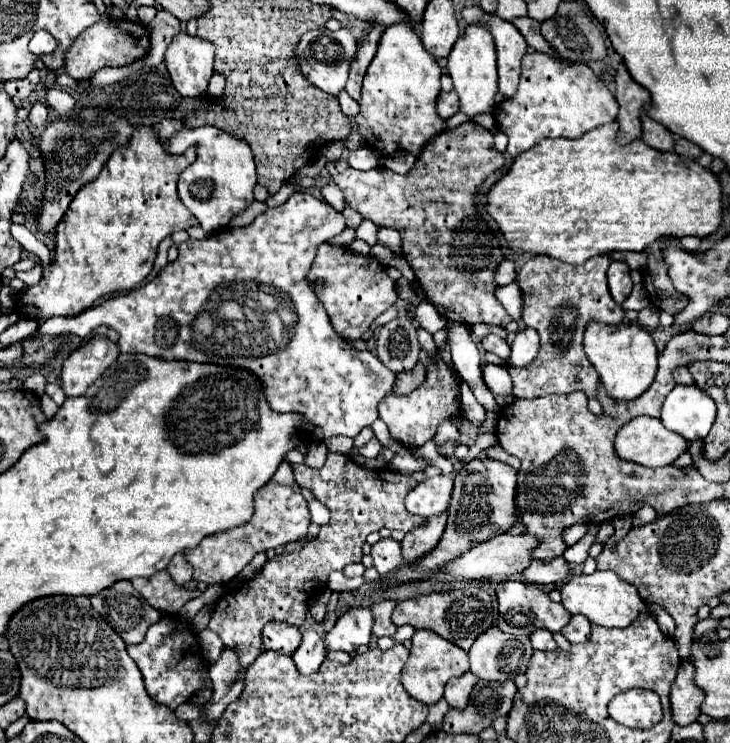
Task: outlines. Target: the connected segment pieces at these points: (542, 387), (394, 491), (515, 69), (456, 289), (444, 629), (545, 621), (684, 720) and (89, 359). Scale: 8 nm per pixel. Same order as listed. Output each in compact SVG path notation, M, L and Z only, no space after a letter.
M535 255L519 269L517 283L523 291L523 301L525 301L523 303L523 321L527 327L533 327L541 335L541 349L539 349L539 357L531 365L527 365L523 369L515 369L509 365L509 373L513 377L513 395L517 399L535 399L535 397L551 395L551 393L569 393L573 389L583 389L587 393L587 397L591 401L595 401L595 407L601 407L601 403L597 399L599 375L583 353L583 333L585 333L587 323L591 323L591 321L607 323L607 325L619 325L623 321L623 309L613 301L613 297L607 289L605 273L607 273L611 261L613 259L609 255L597 255L597 257L591 257L583 265L567 265L567 263L547 257L547 255Z
M327 453L325 465L319 469L311 469L307 465L291 465L295 473L295 481L301 487L307 487L315 493L319 501L323 501L331 511L331 521L321 527L319 535L305 543L299 551L283 553L269 559L261 573L249 579L235 593L223 595L211 613L209 629L215 631L227 649L235 649L241 667L249 667L251 661L263 651L261 647L261 629L269 621L287 621L295 627L301 627L305 615L309 611L309 599L317 599L323 589L327 589L329 575L333 571L341 571L349 563L361 563L361 547L365 537L383 527L401 529L405 533L423 525L425 519L419 515L411 515L405 509L407 493L417 485L413 475L403 475L397 471L373 471L353 463L343 453Z
M465 7L463 19L471 25L485 25L493 35L497 49L497 71L499 71L499 93L509 99L515 95L521 77L521 57L527 51L523 35L495 13L487 13L481 7Z
M467 121L467 123L455 127L455 129L451 129L451 131L447 131L447 133L435 135L435 137L423 147L423 151L421 151L421 155L417 157L413 169L411 169L409 173L405 173L405 175L397 175L397 173L393 173L393 171L387 169L387 167L377 167L377 169L371 169L371 171L357 171L357 169L353 169L353 167L347 167L342 173L337 173L334 163L327 163L325 168L332 176L333 181L339 185L339 189L343 191L343 195L345 195L345 207L349 205L351 209L359 211L365 219L371 219L371 221L377 223L379 227L393 227L393 229L397 229L397 231L401 233L401 239L403 239L403 257L407 259L407 263L409 263L411 269L415 271L415 277L417 277L417 283L419 283L419 287L421 287L421 291L423 291L423 297L425 297L429 303L433 303L433 307L437 309L437 313L439 313L443 319L455 321L455 323L465 323L465 325L489 323L489 325L501 325L501 327L505 327L507 323L511 323L512 318L509 317L509 313L503 309L503 305L501 305L501 303L497 301L497 297L495 297L495 291L497 291L495 273L497 273L499 263L503 261L503 249L501 249L501 247L491 247L491 245L459 245L459 247L455 247L455 245L453 245L453 243L455 243L455 241L453 241L453 233L449 231L449 227L459 227L459 223L463 223L463 219L467 219L467 211L477 211L477 207L475 207L475 193L477 193L477 189L481 187L481 183L483 183L489 175L493 175L495 171L499 171L499 169L503 167L503 163L505 163L503 155L501 155L501 153L495 149L495 145L493 145L493 133L491 133L489 129L483 129L483 127L477 125L477 123Z
M465 587L449 593L429 593L419 595L415 599L407 599L397 603L393 611L395 625L413 625L415 629L433 629L441 637L459 645L461 649L471 649L473 641L493 625L493 601L491 595L481 587Z
M501 581L497 583L497 601L499 601L499 619L497 625L511 635L529 635L535 629L549 629L551 633L561 631L563 625L571 619L571 613L561 603L553 603L547 593L539 587L523 581Z
M683 661L671 687L671 709L677 725L691 725L701 715L705 691L695 683L693 673L695 673L693 663Z
M95 335L87 345L75 349L63 363L61 387L67 397L83 395L93 381L117 359L119 347L103 335Z

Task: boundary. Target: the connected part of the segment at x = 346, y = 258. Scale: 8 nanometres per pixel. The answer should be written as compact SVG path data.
M323 243L307 277L309 281L323 281L323 285L315 287L315 293L323 303L333 329L349 343L361 339L373 321L397 301L395 281L387 275L387 267L375 257L355 257L347 247Z

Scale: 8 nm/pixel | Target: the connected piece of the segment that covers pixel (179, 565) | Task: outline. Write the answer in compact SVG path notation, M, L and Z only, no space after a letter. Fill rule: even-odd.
M177 553L177 555L169 561L167 571L169 571L171 579L175 581L175 585L185 585L187 581L193 579L193 569L191 569L191 565L185 561L183 553Z

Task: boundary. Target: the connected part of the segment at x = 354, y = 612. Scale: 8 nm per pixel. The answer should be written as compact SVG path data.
M369 607L349 609L335 621L333 629L325 635L325 647L355 653L359 645L367 645L371 641L371 627L373 615Z

